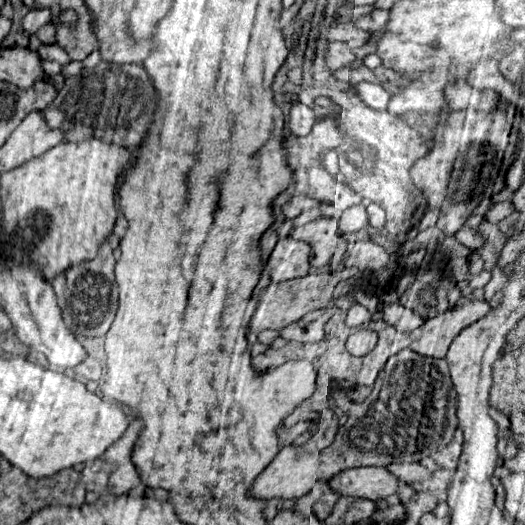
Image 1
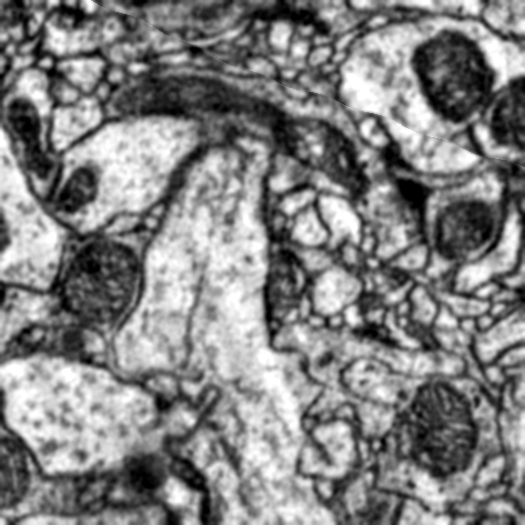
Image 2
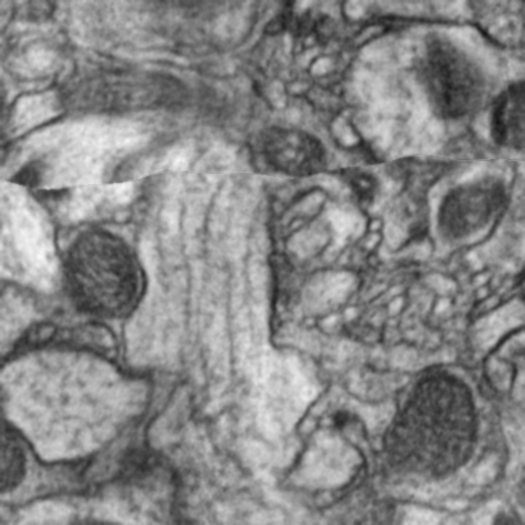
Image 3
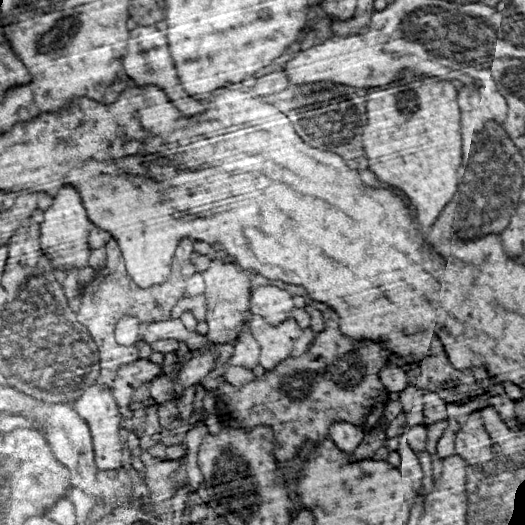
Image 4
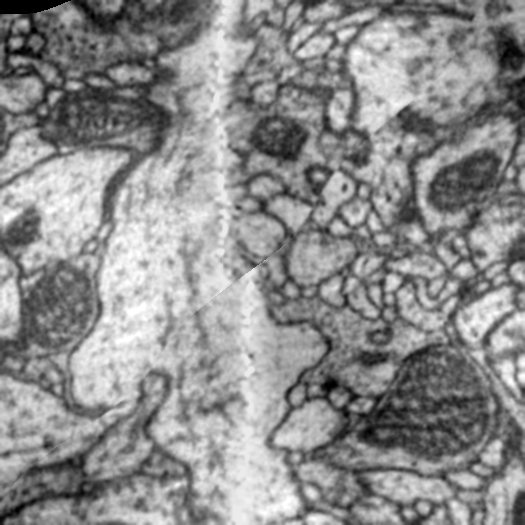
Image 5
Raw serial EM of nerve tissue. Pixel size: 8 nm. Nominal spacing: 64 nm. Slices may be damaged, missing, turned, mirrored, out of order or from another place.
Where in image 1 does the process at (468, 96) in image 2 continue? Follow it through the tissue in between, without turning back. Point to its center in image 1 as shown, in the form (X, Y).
(435, 38)

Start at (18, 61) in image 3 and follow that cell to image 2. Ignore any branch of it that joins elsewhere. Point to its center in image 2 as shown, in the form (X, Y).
(84, 71)

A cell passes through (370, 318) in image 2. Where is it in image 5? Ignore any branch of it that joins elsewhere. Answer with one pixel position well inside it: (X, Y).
(375, 291)

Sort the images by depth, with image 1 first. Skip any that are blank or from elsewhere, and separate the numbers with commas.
1, 4, 5, 3, 2

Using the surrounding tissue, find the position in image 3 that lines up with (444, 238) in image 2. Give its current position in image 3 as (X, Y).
(444, 226)

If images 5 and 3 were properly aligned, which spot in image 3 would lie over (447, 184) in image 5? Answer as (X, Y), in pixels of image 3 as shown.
(457, 203)

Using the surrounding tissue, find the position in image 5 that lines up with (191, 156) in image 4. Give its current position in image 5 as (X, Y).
(201, 367)

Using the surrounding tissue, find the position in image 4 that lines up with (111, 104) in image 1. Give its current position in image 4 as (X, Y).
(482, 182)

